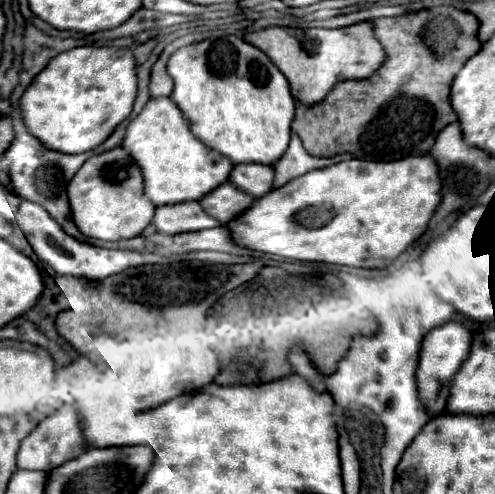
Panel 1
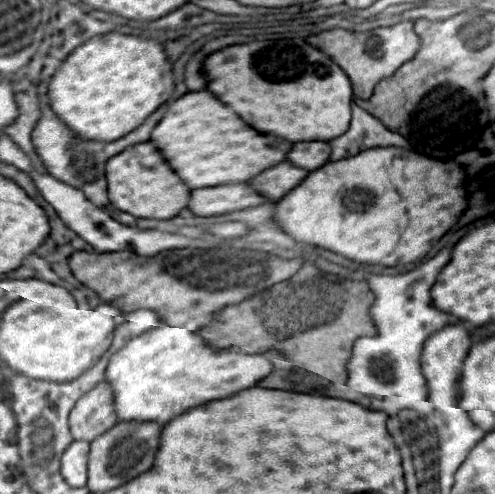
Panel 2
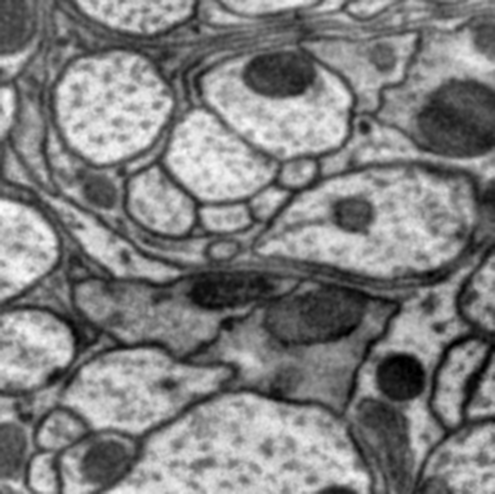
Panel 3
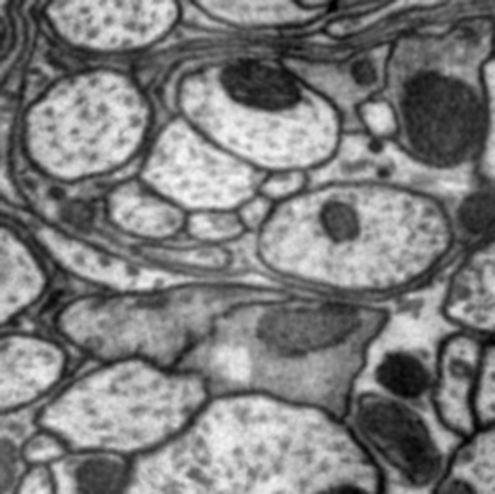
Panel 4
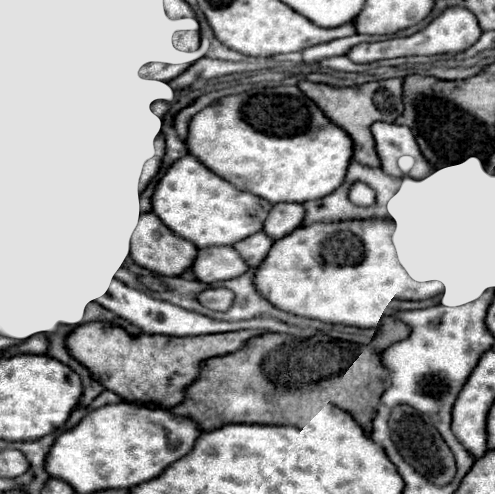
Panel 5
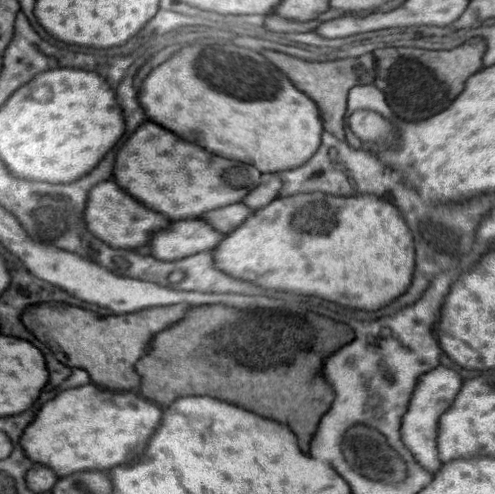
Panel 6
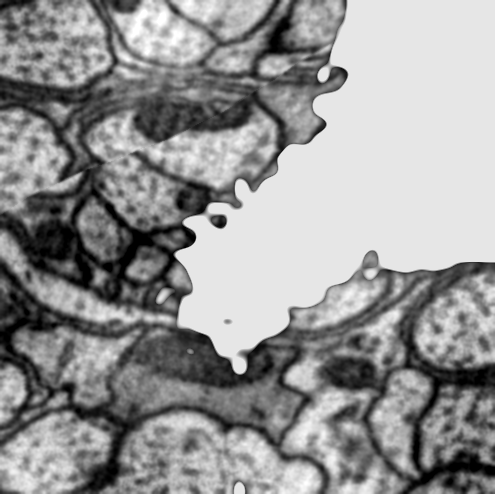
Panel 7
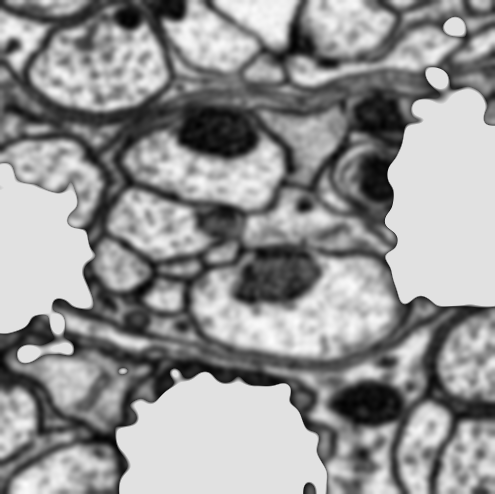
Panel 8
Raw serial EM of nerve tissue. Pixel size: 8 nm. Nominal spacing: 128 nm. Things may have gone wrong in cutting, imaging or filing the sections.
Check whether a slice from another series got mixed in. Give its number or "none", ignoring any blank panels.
none

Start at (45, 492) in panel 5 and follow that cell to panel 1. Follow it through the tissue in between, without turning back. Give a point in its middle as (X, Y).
(58, 441)

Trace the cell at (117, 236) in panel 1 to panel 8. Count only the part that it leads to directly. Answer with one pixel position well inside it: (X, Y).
(120, 270)

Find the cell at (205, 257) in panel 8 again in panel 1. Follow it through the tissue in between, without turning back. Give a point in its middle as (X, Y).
(254, 180)

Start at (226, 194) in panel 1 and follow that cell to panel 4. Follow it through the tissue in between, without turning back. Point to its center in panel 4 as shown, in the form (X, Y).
(253, 215)

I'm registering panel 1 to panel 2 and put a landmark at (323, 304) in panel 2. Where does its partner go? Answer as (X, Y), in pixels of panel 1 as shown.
(274, 307)

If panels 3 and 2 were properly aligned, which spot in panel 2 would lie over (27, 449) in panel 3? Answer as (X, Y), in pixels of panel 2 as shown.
(54, 444)

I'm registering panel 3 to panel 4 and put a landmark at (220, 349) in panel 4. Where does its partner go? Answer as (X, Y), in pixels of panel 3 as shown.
(213, 347)

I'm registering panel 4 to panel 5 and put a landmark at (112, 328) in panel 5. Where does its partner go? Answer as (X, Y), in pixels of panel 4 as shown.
(87, 304)

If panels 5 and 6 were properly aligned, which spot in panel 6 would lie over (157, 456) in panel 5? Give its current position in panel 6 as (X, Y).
(146, 429)

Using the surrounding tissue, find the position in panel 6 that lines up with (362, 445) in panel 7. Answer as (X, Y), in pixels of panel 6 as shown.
(378, 454)

